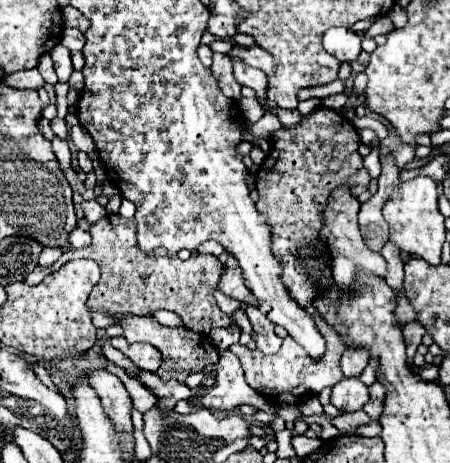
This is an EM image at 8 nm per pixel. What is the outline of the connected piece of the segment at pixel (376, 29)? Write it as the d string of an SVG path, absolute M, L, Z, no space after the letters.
M387 16L378 17L375 23L365 32L366 37L384 35L394 29L392 21Z

